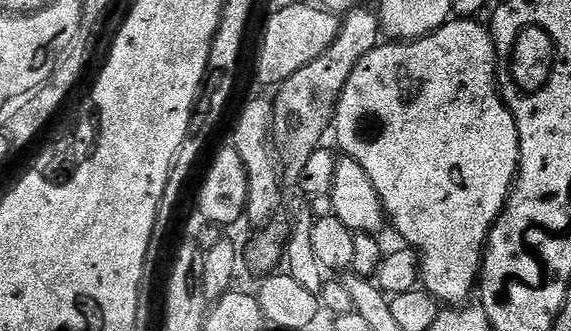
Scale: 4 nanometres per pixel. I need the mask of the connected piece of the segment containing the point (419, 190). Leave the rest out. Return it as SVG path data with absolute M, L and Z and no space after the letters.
M451 18L447 20L446 27L438 29L436 34L431 34L420 38L419 40L410 42L386 42L381 45L380 50L370 52L364 60L358 63L358 68L352 70L350 75L350 82L344 86L342 91L342 98L340 106L334 110L334 118L332 121L332 132L338 135L338 144L342 147L341 151L352 157L356 162L360 162L360 166L364 166L364 170L368 174L368 178L374 180L376 186L376 194L382 196L382 208L388 214L389 223L395 224L398 227L398 232L402 236L406 236L405 243L413 247L417 252L420 261L420 284L425 291L429 292L435 300L439 302L445 302L445 300L454 300L450 302L466 302L470 296L472 296L472 286L477 285L480 275L480 253L486 249L486 238L488 235L488 229L493 226L494 221L497 220L498 215L502 212L502 209L506 203L506 199L510 197L510 190L512 187L512 181L518 174L518 131L516 130L516 118L510 116L510 112L503 105L502 94L496 90L496 53L494 50L494 39L488 35L485 27L478 28L479 21L474 18Z

